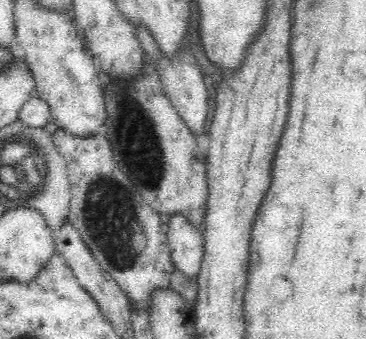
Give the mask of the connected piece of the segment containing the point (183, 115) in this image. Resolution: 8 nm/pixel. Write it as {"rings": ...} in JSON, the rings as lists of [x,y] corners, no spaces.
{"rings":[[[139,26],[136,31],[147,61],[156,67],[164,94],[172,101],[177,114],[186,123],[188,129],[192,131],[194,138],[200,136],[204,132],[204,122],[206,122],[206,115],[208,114],[208,92],[195,56],[189,54],[189,50],[184,49],[184,52],[180,52],[176,56],[176,62],[167,60],[146,27]]]}

